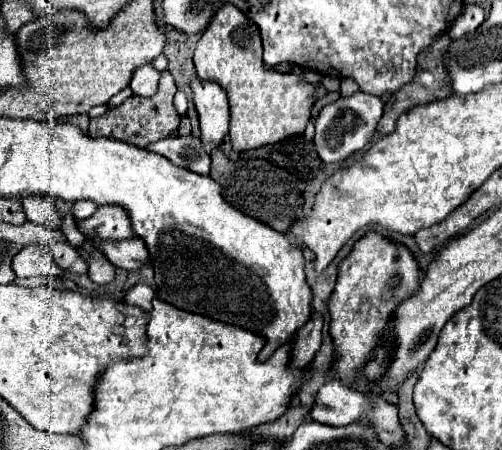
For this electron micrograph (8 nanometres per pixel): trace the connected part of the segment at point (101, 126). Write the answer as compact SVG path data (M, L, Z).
M161 72L161 82L159 82L159 90L155 96L151 98L131 96L121 106L107 110L103 116L91 120L89 136L91 138L113 138L113 140L121 140L121 142L127 142L139 148L145 148L161 138L171 136L173 132L177 132L177 126L179 126L179 114L173 106L175 92L177 92L177 86L175 86L173 76L169 72Z

